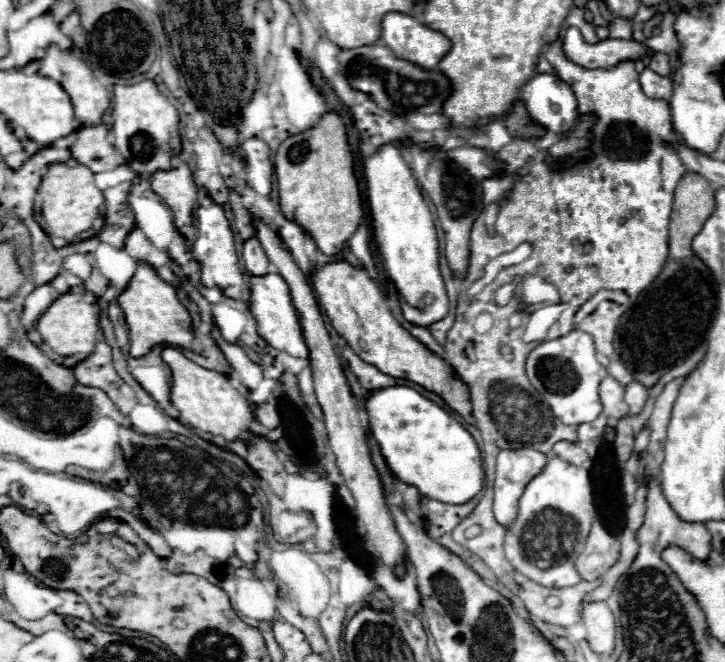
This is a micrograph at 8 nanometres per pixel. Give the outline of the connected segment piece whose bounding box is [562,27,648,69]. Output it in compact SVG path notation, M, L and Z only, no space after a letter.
M570 27L562 39L564 55L586 69L608 69L624 59L640 59L648 53L648 47L640 41L622 41L622 39L606 39L600 43L586 43L576 27Z

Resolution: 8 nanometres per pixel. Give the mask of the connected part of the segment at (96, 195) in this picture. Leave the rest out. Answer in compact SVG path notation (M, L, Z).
M64 163L50 165L38 191L42 197L46 233L64 237L66 241L72 241L76 235L88 231L94 219L100 215L100 209L104 203L102 191L94 185L94 173L84 165L76 165L76 167L66 167Z

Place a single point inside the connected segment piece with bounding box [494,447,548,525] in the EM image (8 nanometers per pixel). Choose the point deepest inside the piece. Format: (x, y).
(515, 468)

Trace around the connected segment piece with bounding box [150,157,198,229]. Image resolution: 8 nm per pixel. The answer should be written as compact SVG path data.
M174 157L172 169L156 171L150 181L152 181L152 191L158 193L172 209L176 227L180 229L184 225L190 225L194 219L194 205L198 195L190 167L178 157Z

